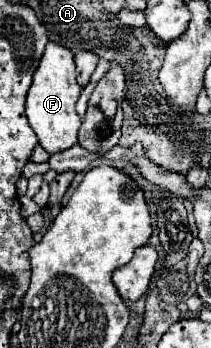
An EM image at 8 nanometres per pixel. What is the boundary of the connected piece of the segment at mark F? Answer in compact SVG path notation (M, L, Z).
M48 42L46 52L38 64L38 70L34 72L34 80L26 98L28 122L38 136L38 144L48 154L68 150L78 142L80 116L76 114L74 106L80 98L80 92L82 88L76 82L76 74L74 74L74 54L54 42Z

